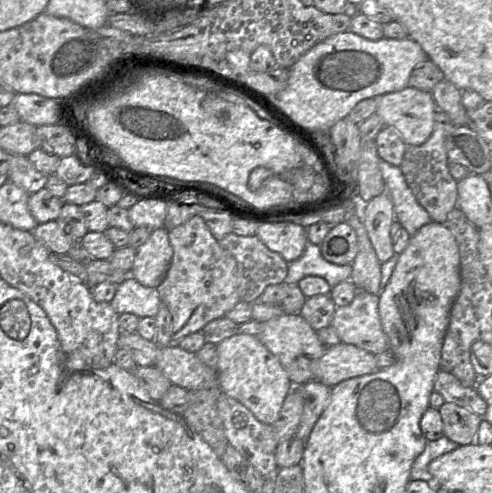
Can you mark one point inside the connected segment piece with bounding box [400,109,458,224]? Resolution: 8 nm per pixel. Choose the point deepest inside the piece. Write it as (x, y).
(425, 167)

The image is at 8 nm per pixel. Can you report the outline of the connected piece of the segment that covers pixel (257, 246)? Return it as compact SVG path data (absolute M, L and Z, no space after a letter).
M231 232L220 240L220 244L236 260L241 301L249 303L259 301L261 294L267 286L284 283L289 263L280 254L270 250L257 235L242 236Z

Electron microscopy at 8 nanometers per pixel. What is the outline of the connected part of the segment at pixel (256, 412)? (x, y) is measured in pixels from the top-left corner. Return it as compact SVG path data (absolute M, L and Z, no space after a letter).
M237 333L217 344L218 384L229 397L243 404L260 422L272 425L279 417L287 394L294 385L280 363L257 336Z

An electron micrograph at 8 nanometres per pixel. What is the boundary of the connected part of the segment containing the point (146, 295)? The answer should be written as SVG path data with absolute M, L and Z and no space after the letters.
M129 275L117 285L117 291L110 302L120 315L132 313L139 318L155 317L162 304L157 288L146 287Z

